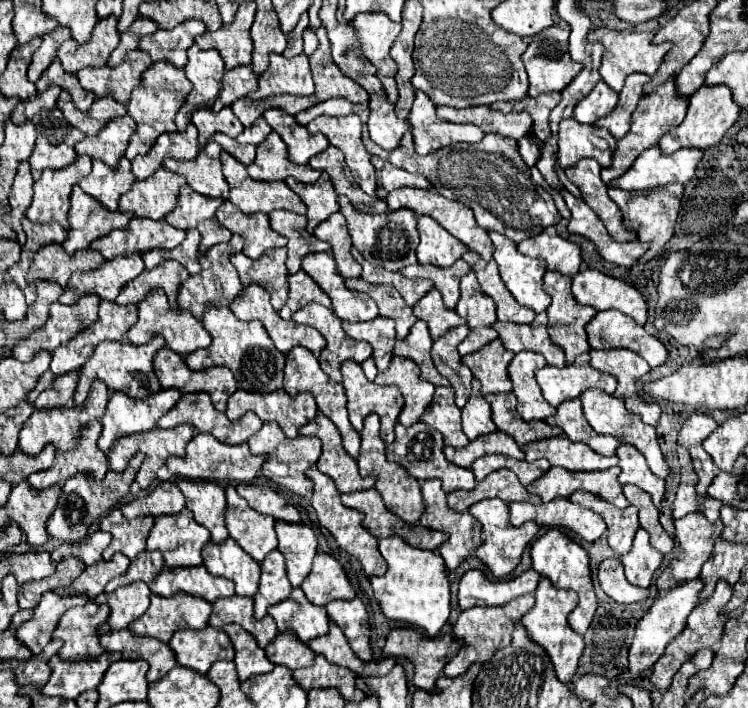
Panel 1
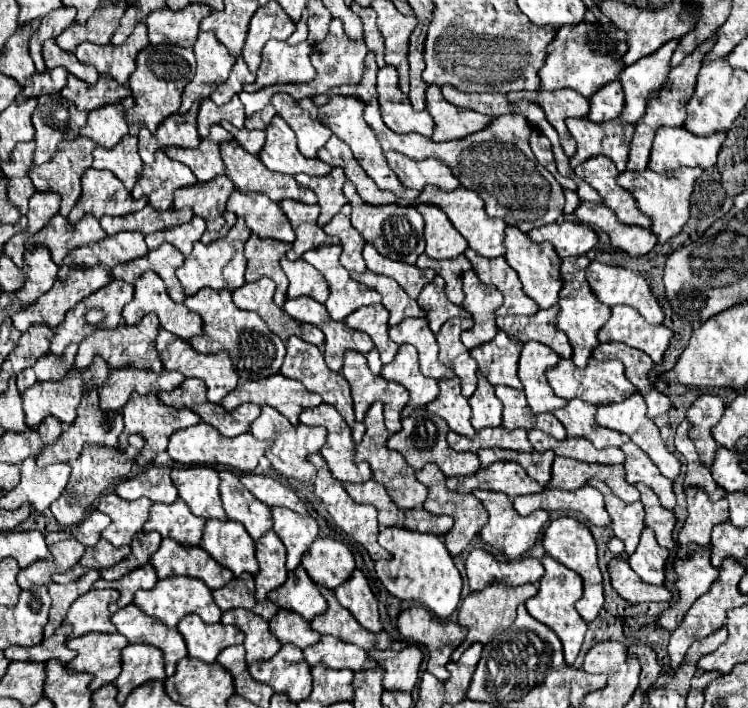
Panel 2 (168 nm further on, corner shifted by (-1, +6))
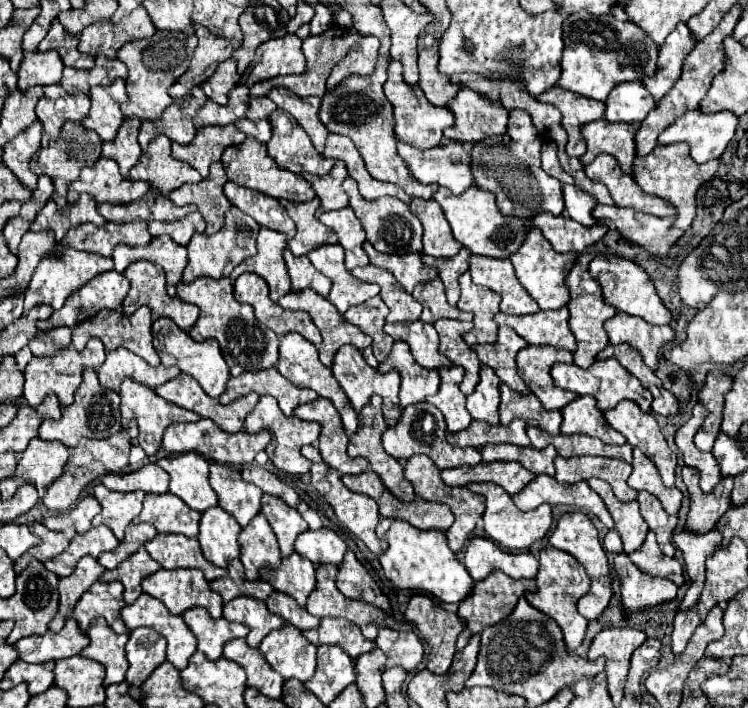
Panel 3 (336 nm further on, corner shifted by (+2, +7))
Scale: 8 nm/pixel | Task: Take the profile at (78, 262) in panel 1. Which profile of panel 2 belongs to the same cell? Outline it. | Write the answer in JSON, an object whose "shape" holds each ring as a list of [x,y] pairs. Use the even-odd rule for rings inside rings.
{"shape":[[[57,215],[33,237],[33,243],[45,245],[53,257],[53,263],[61,265],[71,249],[97,243],[101,239],[105,239],[105,231],[95,217],[83,217],[77,225],[69,225],[65,217]]]}

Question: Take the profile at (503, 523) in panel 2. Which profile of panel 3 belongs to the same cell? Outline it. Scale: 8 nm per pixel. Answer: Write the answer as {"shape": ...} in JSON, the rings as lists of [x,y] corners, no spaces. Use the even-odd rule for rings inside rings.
{"shape":[[[480,482],[480,484],[468,484],[468,490],[484,494],[486,498],[486,510],[484,510],[484,530],[488,534],[488,538],[492,538],[496,544],[500,544],[502,548],[508,550],[524,550],[530,548],[534,542],[542,540],[550,526],[552,526],[552,508],[550,504],[542,504],[540,508],[534,508],[530,512],[522,512],[516,508],[516,504],[512,502],[512,496],[500,488],[498,484],[490,484],[490,482]]]}

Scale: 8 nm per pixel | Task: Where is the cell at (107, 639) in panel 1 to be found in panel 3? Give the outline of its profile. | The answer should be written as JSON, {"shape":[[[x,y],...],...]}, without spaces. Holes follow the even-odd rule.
{"shape":[[[142,594],[134,604],[128,604],[122,610],[122,620],[130,630],[138,626],[150,626],[160,632],[168,640],[168,660],[178,668],[184,670],[188,658],[196,652],[196,640],[180,616],[168,612],[160,600]]]}

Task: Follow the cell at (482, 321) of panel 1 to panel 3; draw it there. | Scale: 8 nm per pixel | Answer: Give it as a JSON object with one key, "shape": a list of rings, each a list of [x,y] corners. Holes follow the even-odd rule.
{"shape":[[[464,272],[460,276],[460,288],[462,296],[458,302],[460,310],[474,312],[474,330],[464,334],[466,344],[492,344],[496,340],[498,326],[494,322],[494,316],[500,312],[500,294],[492,292],[490,288],[478,286],[472,282],[470,272]]]}

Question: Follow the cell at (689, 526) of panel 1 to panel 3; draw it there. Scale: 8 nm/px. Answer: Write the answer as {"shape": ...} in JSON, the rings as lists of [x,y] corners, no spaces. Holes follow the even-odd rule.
{"shape":[[[690,466],[682,468],[682,480],[690,492],[690,512],[688,512],[686,528],[698,534],[706,534],[716,526],[720,516],[728,510],[732,484],[726,478],[712,492],[702,492],[698,484],[698,472]]]}

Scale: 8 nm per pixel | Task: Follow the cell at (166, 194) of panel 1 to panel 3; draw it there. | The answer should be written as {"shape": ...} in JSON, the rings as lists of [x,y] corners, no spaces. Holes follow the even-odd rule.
{"shape":[[[156,136],[148,144],[148,150],[142,152],[136,166],[130,170],[130,178],[150,182],[152,188],[162,192],[164,196],[186,182],[200,182],[202,176],[190,164],[172,158],[170,146],[172,140],[168,136]]]}

